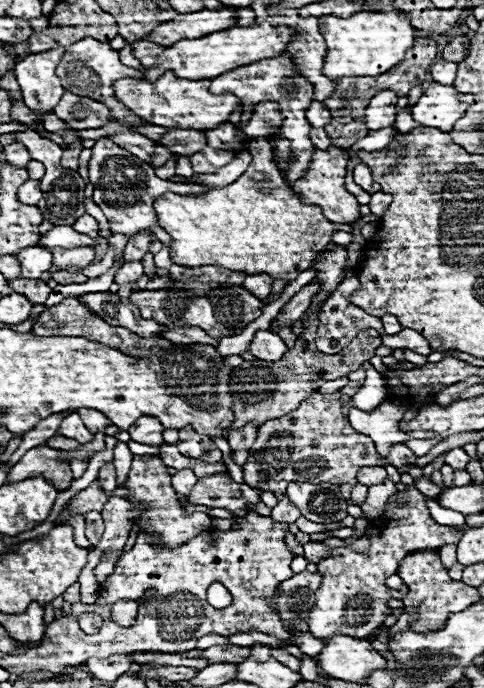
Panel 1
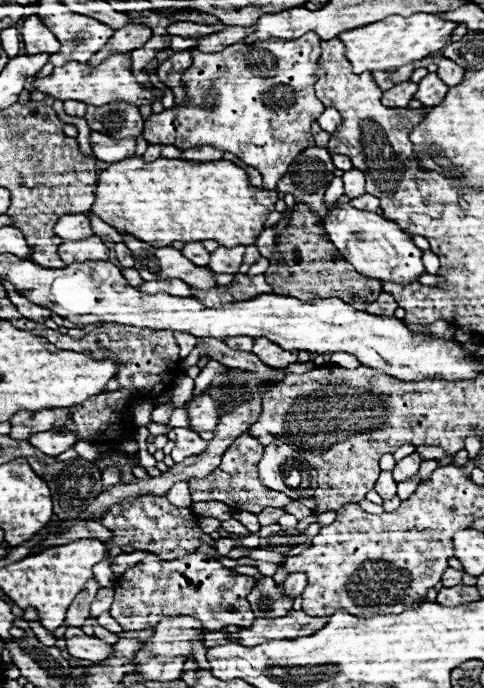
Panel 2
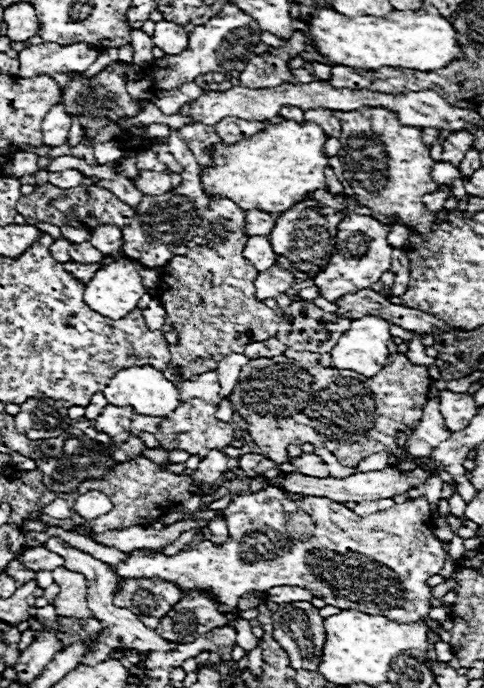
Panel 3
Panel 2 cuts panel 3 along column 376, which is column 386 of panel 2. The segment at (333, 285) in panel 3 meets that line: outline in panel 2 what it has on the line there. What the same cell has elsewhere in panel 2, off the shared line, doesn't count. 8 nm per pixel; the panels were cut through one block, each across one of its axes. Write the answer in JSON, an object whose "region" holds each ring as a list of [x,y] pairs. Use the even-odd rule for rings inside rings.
{"region":[[[348,204],[334,206],[324,218],[324,228],[344,260],[350,262],[364,276],[376,278],[380,282],[410,284],[426,272],[422,266],[422,250],[416,248],[412,238],[404,234],[394,222],[384,220],[376,212],[356,210]]]}

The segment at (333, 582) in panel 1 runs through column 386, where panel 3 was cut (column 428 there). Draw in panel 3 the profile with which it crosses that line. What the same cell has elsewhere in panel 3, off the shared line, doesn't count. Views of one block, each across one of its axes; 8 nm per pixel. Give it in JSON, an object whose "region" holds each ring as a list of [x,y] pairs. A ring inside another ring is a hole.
{"region":[[[266,488],[258,492],[242,492],[230,502],[230,506],[224,510],[224,516],[230,530],[230,540],[222,546],[214,546],[212,542],[204,540],[204,546],[182,550],[176,556],[144,556],[134,550],[126,562],[120,562],[112,568],[124,578],[162,578],[180,586],[182,590],[212,588],[220,596],[220,602],[216,604],[224,614],[232,612],[232,608],[238,604],[238,598],[246,592],[266,592],[274,586],[300,586],[340,610],[386,614],[386,618],[394,622],[420,622],[422,618],[428,618],[428,600],[432,600],[426,580],[438,574],[448,560],[448,552],[432,532],[432,512],[424,496],[394,504],[388,510],[368,516],[356,516],[346,506],[330,502],[328,498],[306,496],[292,502],[278,488]]]}

